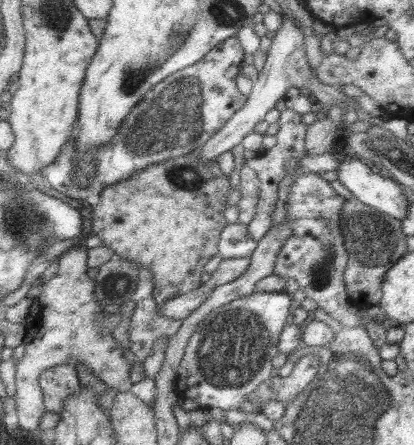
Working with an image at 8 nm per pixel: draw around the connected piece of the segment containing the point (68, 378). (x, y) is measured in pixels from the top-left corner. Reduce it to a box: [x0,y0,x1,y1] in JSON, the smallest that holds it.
[40,364,82,414]

